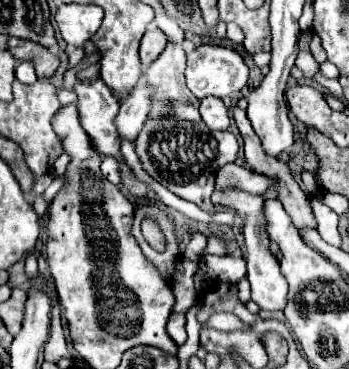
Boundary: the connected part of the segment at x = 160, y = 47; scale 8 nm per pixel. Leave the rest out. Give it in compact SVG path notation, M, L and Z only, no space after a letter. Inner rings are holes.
M149 28L145 32L145 36L141 40L141 48L139 48L143 70L165 50L165 44L167 44L167 36L159 28Z

